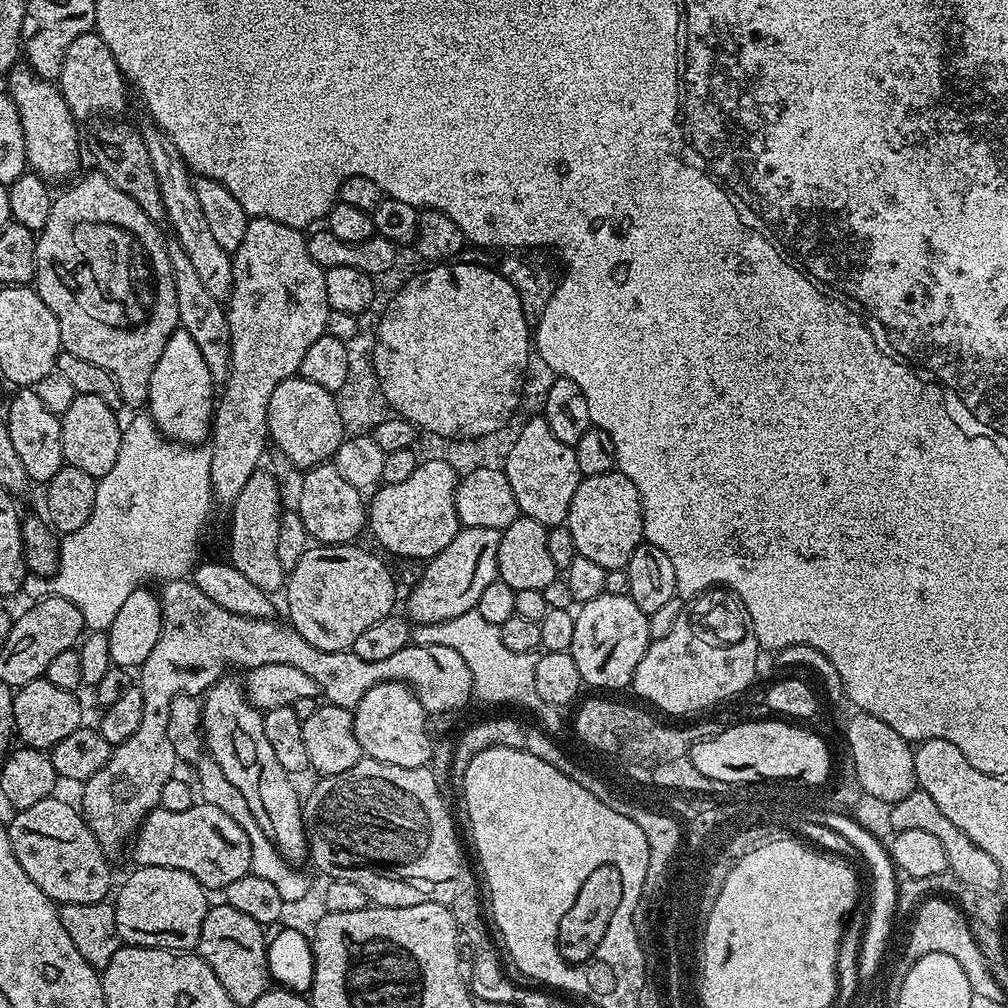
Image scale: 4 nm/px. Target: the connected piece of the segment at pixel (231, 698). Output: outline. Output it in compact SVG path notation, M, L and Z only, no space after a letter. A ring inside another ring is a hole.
M225 674L203 693L202 707L204 710L204 722L202 735L206 745L207 755L226 774L226 782L232 783L236 789L242 790L242 798L246 798L246 806L250 806L250 814L262 826L268 839L274 842L276 849L283 854L289 862L300 862L296 860L305 859L308 856L308 831L304 829L304 813L302 811L302 796L296 793L292 785L293 777L278 763L274 749L266 738L264 729L264 712L248 701L243 683L235 680L235 675Z

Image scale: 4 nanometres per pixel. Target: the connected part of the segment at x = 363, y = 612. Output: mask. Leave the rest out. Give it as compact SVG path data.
M359 543L351 544L325 544L323 546L309 546L306 554L302 554L302 558L298 558L298 566L290 569L286 576L286 593L288 592L288 616L293 628L298 630L298 634L302 634L302 638L306 638L306 642L310 642L310 646L314 646L318 650L326 650L327 652L347 652L351 649L354 638L358 638L358 634L362 634L362 630L366 630L370 626L374 626L374 622L378 622L382 618L393 615L396 604L396 580L392 577L390 569L384 565L385 557L383 555L375 556L372 552L367 552L364 548L359 548Z

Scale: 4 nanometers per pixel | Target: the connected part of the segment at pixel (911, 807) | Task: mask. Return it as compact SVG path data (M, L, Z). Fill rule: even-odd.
M917 790L906 794L906 798L891 807L890 821L897 833L902 830L927 830L932 837L938 838L938 842L942 842L946 849L948 871L955 874L958 882L966 882L966 886L974 886L978 890L1001 891L1000 883L1006 880L1006 874L1000 869L998 862L994 862L994 858L990 858L990 854L982 850L982 846L976 846L967 834L962 834L962 830L958 830L958 826L954 826L954 822L950 822L946 814L942 814L930 794Z

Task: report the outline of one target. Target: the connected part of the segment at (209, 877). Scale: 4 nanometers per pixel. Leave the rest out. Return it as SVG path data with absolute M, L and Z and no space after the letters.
M196 802L189 810L172 811L156 808L140 824L130 849L136 864L168 867L194 876L209 891L223 891L237 878L251 873L253 852L246 832L218 806Z

